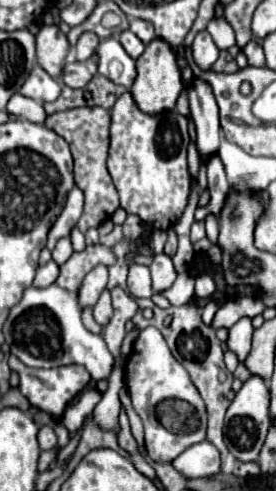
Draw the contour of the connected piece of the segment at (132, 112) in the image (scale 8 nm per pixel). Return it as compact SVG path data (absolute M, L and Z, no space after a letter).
M125 91L117 99L115 107L111 109L111 147L109 147L107 167L119 191L121 207L127 213L137 215L151 229L173 227L189 203L191 175L189 175L189 165L187 165L187 147L189 147L187 125L189 125L189 119L181 115L179 111L163 111L157 115L143 113L133 101L133 95L129 91Z

